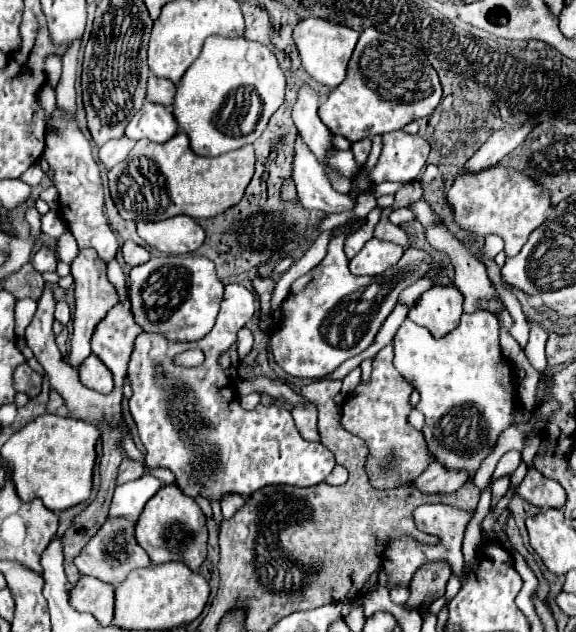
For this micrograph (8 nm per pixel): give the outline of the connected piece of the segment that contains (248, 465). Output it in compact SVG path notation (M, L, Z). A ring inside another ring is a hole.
M227 284L225 298L221 302L221 310L213 330L195 342L169 342L161 334L139 334L133 342L133 352L127 364L127 380L131 382L133 396L129 400L131 416L137 424L139 438L147 448L145 466L167 468L175 474L175 484L179 490L191 498L203 496L209 502L221 498L225 494L241 494L251 496L263 486L271 484L289 484L289 486L315 486L321 484L335 466L335 456L321 446L321 442L307 442L301 438L293 424L293 416L287 408L275 406L257 406L251 412L243 410L239 404L239 396L233 390L231 378L223 372L219 358L221 354L237 340L237 332L249 322L255 312L255 296L241 284ZM189 348L201 348L205 354L205 362L195 368L181 368L173 364L173 358Z

